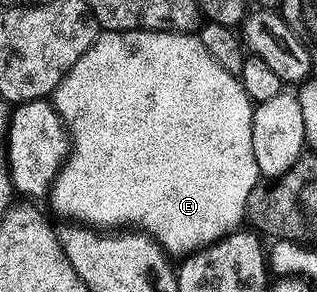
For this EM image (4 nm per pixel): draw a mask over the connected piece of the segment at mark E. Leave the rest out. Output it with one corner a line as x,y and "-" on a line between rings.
100,30
100,32
99,32
99,35
98,35
98,36
97,36
97,37
96,37
96,38
95,38
95,40
94,40
94,41
93,41
93,45
89,45
89,49
88,49
88,50
87,50
87,51
86,51
86,53
85,53
85,54
83,54
83,56
81,56
81,58
79,58
79,60
78,60
78,61
77,61
77,65
73,65
73,69
69,69
69,73
68,73
68,74
67,74
67,75
66,75
66,77
65,77
65,78
63,78
63,80
61,80
61,81
60,81
60,82
59,82
59,87
58,87
58,89
56,89
56,90
55,90
55,92
53,92
53,106
54,106
54,109
55,109
55,112
56,112
56,113
57,113
57,114
58,114
58,115
59,115
59,119
60,119
60,121
62,121
62,122
63,122
63,125
64,125
64,127
66,127
66,129
67,129
67,139
68,139
68,140
69,140
69,144
70,144
70,143
71,143
71,155
70,155
70,151
69,151
69,154
68,154
68,155
67,155
67,156
66,156
66,158
64,158
64,160
63,160
63,165
62,165
62,167
60,167
60,168
59,168
59,170
58,170
58,172
57,172
57,174
56,174
56,175
55,175
55,176
54,176
54,179
53,179
53,182
52,182
52,184
51,184
51,186
50,186
50,188
49,188
49,200
50,200
50,199
51,199
51,203
52,203
52,205
53,205
53,206
55,206
55,207
56,207
56,209
57,209
57,210
59,210
59,211
60,211
60,213
61,213
61,214
63,214
63,215
64,215
64,217
65,217
65,218
67,218
67,219
71,219
71,220
67,220
67,221
74,221
74,222
75,222
75,223
76,223
76,224
79,224
79,225
86,225
86,226
88,226
88,227
90,227
90,228
92,228
92,229
134,229
134,230
135,230
135,231
136,231
136,232
139,232
139,233
142,233
142,234
145,234
145,235
149,235
149,236
151,236
151,238
152,238
152,239
154,239
154,240
155,240
155,242
156,242
156,243
158,243
158,244
159,244
159,246
160,246
160,247
162,247
162,248
163,248
163,250
164,250
164,251
166,251
166,252
167,252
167,254
168,254
168,256
171,256
171,257
176,257
176,256
175,256
175,255
179,255
179,256
178,256
178,257
186,257
186,256
188,256
188,255
192,255
192,254
194,254
194,252
195,252
195,251
200,251
200,250
202,250
202,248
203,248
203,247
207,247
207,246
208,246
208,245
210,245
210,243
215,243
215,242
216,242
216,241
217,241
217,240
218,240
218,239
224,239
224,237
225,237
225,236
226,236
226,235
230,235
230,234
231,234
231,232
233,232
233,231
237,231
237,230
240,230
240,227
241,227
241,224
242,224
242,223
239,223
239,222
241,222
241,221
242,221
242,222
244,222
244,219
245,219
245,216
246,216
246,213
247,213
247,202
248,202
248,201
249,201
249,193
250,193
250,192
251,192
251,190
253,190
253,189
254,189
254,188
255,188
255,186
257,186
257,185
258,185
258,183
259,183
259,182
261,182
261,176
260,176
260,173
259,173
259,170
258,170
258,169
257,169
257,157
253,157
253,129
252,129
252,128
251,128
251,112
252,112
252,110
253,110
253,104
252,104
252,101
251,101
251,98
249,98
249,96
247,96
247,94
246,94
246,93
245,93
245,89
244,89
244,88
243,88
243,87
242,87
242,86
241,86
241,84
240,84
240,83
239,83
239,81
238,81
238,78
236,78
236,76
234,76
234,75
230,75
230,74
229,74
229,73
225,73
225,69
221,69
221,65
217,65
217,61
213,61
213,56
211,56
211,54
210,54
210,53
209,53
209,49
205,49
205,45
201,45
201,41
200,41
200,40
199,40
199,36
198,36
198,34
195,34
195,33
188,33
188,32
185,32
185,31
104,31
104,30

